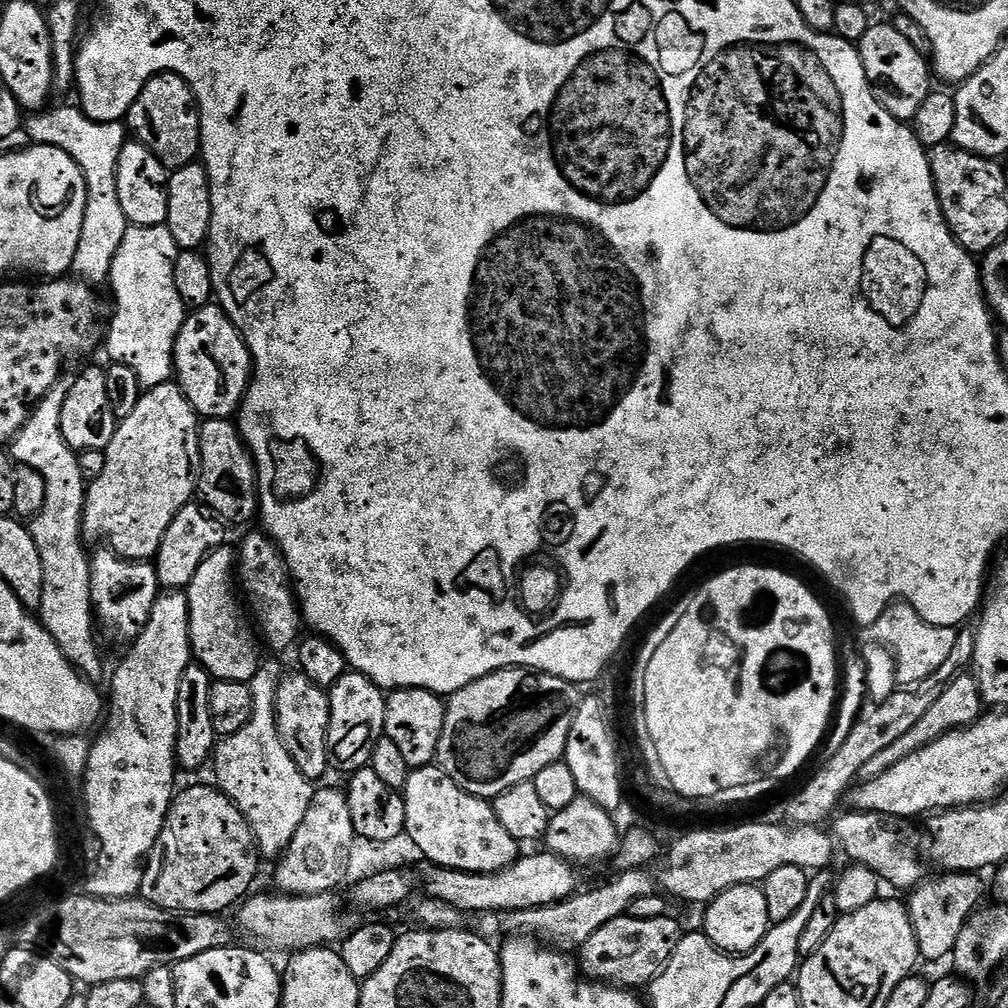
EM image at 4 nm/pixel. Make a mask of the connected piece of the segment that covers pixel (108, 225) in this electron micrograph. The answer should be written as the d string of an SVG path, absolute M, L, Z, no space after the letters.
M52 106L47 110L31 113L23 121L22 127L30 134L32 144L45 144L66 150L66 154L74 158L85 176L88 205L82 218L82 238L74 254L72 272L77 277L100 286L103 280L105 283L111 277L114 254L118 254L118 246L122 246L122 238L126 238L126 230L130 227L126 214L122 214L122 202L118 202L118 158L126 143L125 125L120 122L94 122L79 106Z

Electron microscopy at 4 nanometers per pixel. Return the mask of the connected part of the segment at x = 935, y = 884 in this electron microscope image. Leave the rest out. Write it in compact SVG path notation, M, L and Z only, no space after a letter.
M948 872L940 874L937 880L925 879L919 886L911 889L909 900L906 900L908 917L914 926L916 941L920 947L920 955L926 961L944 960L947 961L954 950L954 942L958 942L958 934L968 925L968 920L981 907L980 899L984 896L984 884L980 881L979 875L971 872Z

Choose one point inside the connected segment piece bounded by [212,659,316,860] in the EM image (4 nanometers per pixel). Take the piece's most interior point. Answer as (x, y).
(252, 767)

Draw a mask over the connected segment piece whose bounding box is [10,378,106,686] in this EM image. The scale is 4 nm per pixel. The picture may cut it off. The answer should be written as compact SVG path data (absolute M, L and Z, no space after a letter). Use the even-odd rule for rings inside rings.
M62 378L44 395L32 410L32 417L22 426L10 445L13 460L25 464L46 478L46 502L37 516L31 517L30 527L34 546L42 557L42 606L38 619L44 629L58 642L62 654L75 666L85 680L100 686L105 683L104 660L96 645L98 621L90 598L89 549L84 539L84 498L86 482L82 478L80 458L62 438L62 402L66 402L69 381Z

